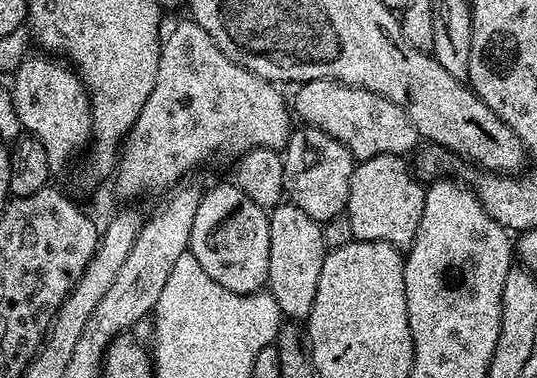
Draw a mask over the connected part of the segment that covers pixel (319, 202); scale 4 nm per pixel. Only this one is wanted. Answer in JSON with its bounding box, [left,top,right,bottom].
[281,124,356,224]

